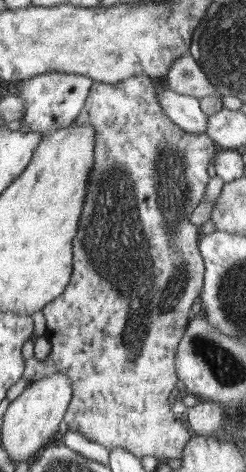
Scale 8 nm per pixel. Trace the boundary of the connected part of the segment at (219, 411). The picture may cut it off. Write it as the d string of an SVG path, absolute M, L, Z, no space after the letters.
M204 399L192 406L187 412L187 422L191 423L194 434L214 435L223 428L225 408L217 406L218 402Z

